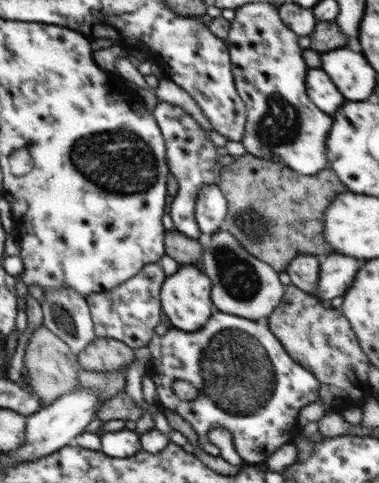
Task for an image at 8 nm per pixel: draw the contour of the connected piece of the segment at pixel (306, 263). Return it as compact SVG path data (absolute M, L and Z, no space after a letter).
M300 254L290 261L287 274L291 283L307 294L315 295L319 280L319 262L321 258L314 254Z

